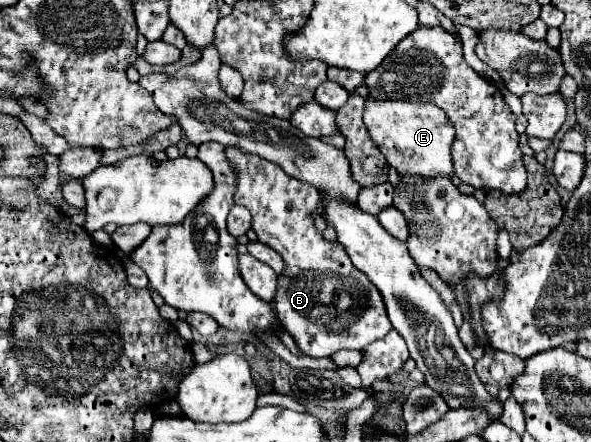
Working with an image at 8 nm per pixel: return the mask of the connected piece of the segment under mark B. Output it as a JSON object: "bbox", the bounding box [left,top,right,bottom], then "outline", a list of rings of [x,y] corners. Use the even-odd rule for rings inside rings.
{"bbox":[225,146,393,358],"outline":[[[227,146],[225,152],[239,172],[235,204],[249,208],[259,242],[277,250],[285,262],[273,306],[279,322],[295,338],[301,352],[323,358],[333,356],[341,348],[365,350],[375,340],[381,340],[393,328],[383,296],[363,272],[355,270],[343,246],[337,240],[325,240],[315,228],[313,216],[319,206],[319,190],[287,176],[281,166],[257,154],[247,154],[233,146]],[[339,282],[355,282],[355,292],[351,292],[349,284],[339,288]]]}

